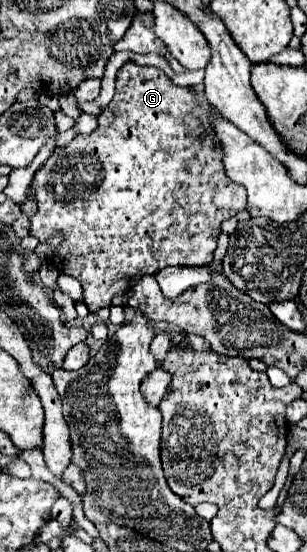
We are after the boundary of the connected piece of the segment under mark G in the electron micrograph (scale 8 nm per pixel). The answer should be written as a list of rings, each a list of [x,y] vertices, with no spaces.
[[[126,63],[116,77],[116,93],[114,99],[102,113],[98,115],[98,127],[90,135],[76,135],[66,147],[54,149],[50,159],[36,171],[32,185],[36,187],[36,199],[38,199],[38,213],[30,217],[30,235],[38,237],[40,241],[46,241],[54,233],[64,233],[64,243],[58,247],[58,255],[54,257],[54,265],[60,273],[66,273],[70,277],[76,277],[82,283],[84,289],[84,303],[88,305],[90,313],[94,313],[100,307],[108,307],[112,303],[114,293],[132,289],[144,275],[154,275],[160,269],[168,265],[208,265],[212,261],[212,251],[216,249],[216,239],[220,235],[220,225],[234,217],[238,211],[246,209],[246,189],[242,185],[236,185],[226,177],[224,165],[222,165],[222,151],[214,139],[214,131],[208,123],[208,109],[206,103],[200,103],[206,99],[198,99],[198,93],[190,87],[176,87],[168,75],[158,67],[142,67],[136,63]]]

